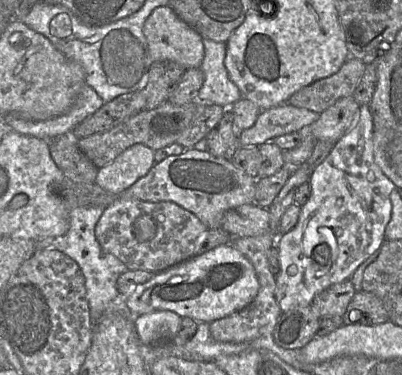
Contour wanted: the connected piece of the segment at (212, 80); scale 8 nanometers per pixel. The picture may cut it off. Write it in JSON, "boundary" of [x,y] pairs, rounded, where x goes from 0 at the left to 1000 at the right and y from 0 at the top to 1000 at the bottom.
{"boundary":[[[505,104],[507,155],[498,176],[507,219],[495,237],[493,267],[500,277],[540,277],[562,291],[600,264],[587,224],[572,211],[557,173],[562,115]]]}

